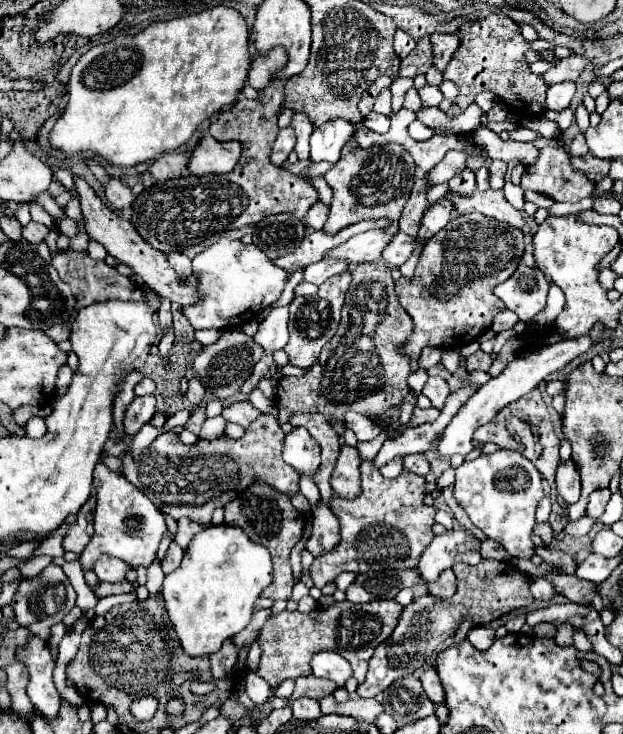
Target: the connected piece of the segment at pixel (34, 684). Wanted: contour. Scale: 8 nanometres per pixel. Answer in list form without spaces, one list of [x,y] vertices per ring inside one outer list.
[[[33,634],[25,642],[25,646],[15,650],[15,658],[25,666],[29,674],[27,696],[31,698],[35,710],[39,710],[43,716],[55,718],[61,706],[61,698],[51,680],[55,658],[51,656],[47,642],[39,640],[39,636]]]

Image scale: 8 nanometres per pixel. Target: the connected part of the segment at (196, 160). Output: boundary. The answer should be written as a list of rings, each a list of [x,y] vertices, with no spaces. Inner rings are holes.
[[[205,136],[193,150],[189,172],[193,176],[203,174],[227,174],[235,168],[241,156],[241,142],[219,142],[211,136]]]

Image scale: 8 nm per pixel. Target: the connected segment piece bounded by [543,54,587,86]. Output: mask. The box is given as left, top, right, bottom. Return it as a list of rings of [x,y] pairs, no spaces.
[[[571,54],[569,58],[561,60],[561,62],[555,64],[551,70],[547,70],[547,72],[543,74],[543,80],[545,80],[549,86],[559,84],[559,82],[565,82],[565,80],[575,82],[575,80],[581,76],[581,72],[585,70],[585,66],[587,66],[587,60],[585,60],[585,58],[581,58],[581,56],[577,56],[577,54]]]

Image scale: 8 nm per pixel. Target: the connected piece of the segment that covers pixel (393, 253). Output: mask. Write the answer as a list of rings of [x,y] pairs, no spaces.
[[[397,232],[393,236],[393,240],[389,242],[389,246],[383,250],[381,254],[381,260],[389,266],[401,266],[407,262],[407,258],[411,256],[413,252],[413,236],[407,236],[403,232]]]

